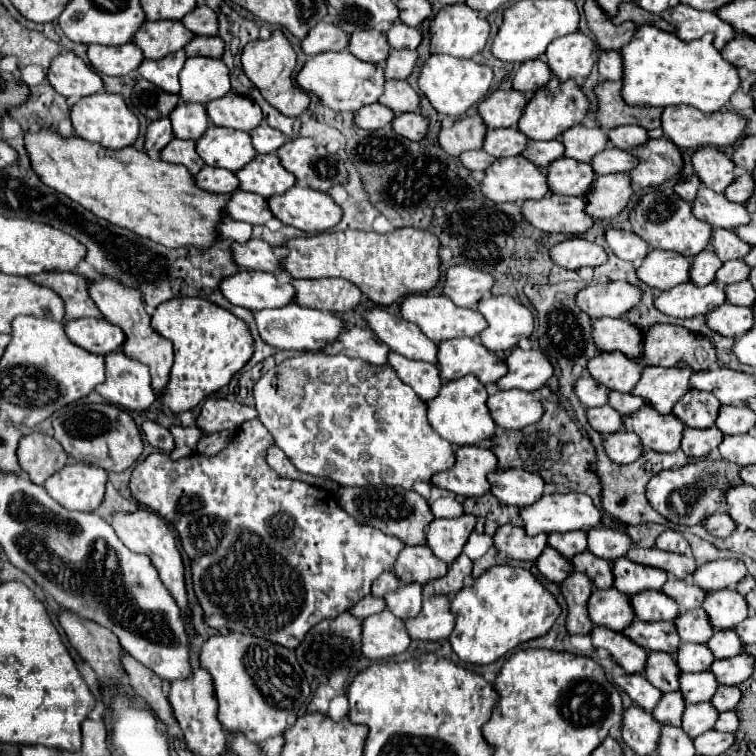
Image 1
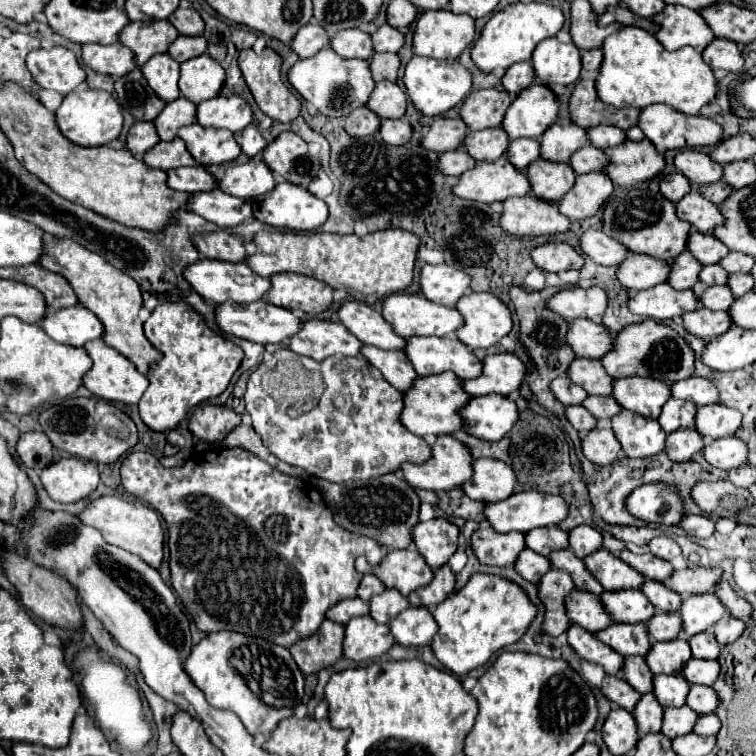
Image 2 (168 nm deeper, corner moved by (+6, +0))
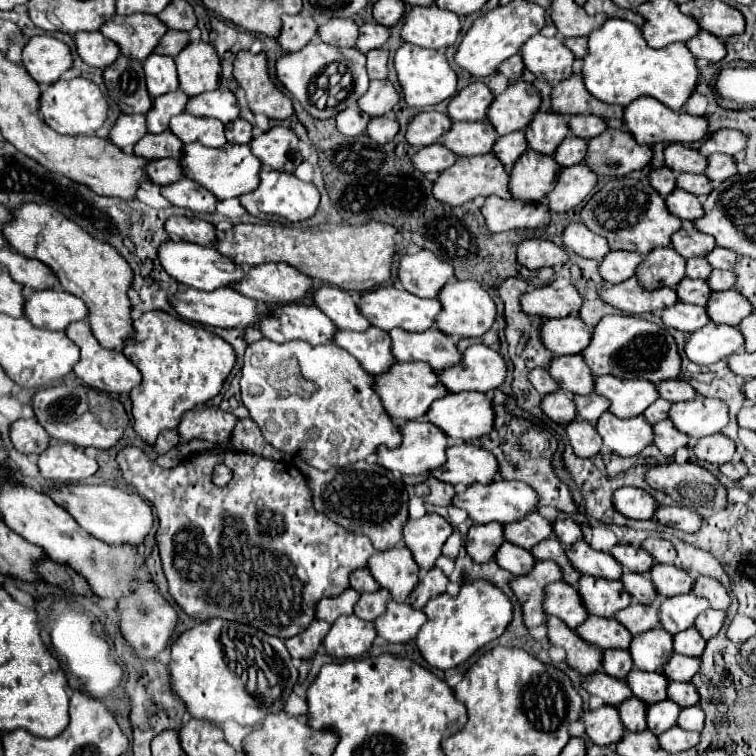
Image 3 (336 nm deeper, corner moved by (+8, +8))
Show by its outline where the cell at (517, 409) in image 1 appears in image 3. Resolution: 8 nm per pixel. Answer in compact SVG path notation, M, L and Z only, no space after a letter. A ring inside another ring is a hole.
M458 392L434 402L426 418L450 438L476 440L490 434L496 414L484 392Z

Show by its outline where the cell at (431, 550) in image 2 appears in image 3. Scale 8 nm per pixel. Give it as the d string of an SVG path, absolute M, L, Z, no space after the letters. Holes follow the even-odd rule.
M426 514L418 520L408 520L404 526L404 544L410 548L420 568L430 570L442 554L442 546L452 534L452 526L440 514Z

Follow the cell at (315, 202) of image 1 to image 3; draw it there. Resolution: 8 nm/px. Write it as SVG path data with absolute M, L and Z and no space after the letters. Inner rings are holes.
M262 170L260 172L260 186L246 194L240 196L242 206L256 218L266 220L266 222L302 222L308 220L310 216L314 216L314 212L318 210L318 202L320 202L320 192L316 190L314 184L302 182L298 180L294 174L278 174L278 170Z

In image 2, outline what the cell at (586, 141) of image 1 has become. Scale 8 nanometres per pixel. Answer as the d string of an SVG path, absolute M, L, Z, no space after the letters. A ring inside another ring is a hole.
M552 124L540 138L540 156L552 162L568 162L584 144L588 144L588 134L580 126Z

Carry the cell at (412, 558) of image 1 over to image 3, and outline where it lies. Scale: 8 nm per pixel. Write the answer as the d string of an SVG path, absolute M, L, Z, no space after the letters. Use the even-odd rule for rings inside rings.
M406 546L372 554L368 568L374 580L382 588L388 588L392 600L396 602L404 602L412 588L418 584L418 564Z

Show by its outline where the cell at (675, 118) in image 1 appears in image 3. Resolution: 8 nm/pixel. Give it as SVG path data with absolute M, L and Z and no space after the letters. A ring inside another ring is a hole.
M638 98L638 102L630 102L624 110L624 122L636 142L646 146L654 146L656 142L698 142L708 134L708 120L704 116L674 112L668 106L662 106L656 98Z

